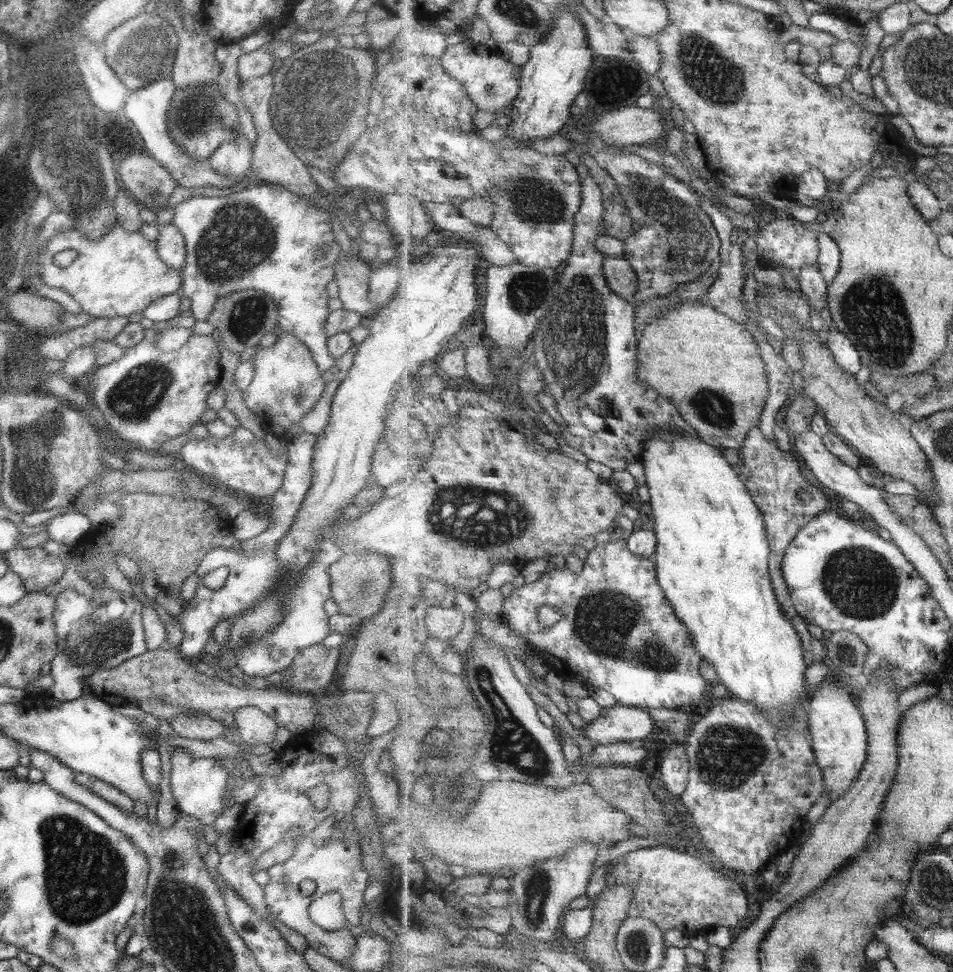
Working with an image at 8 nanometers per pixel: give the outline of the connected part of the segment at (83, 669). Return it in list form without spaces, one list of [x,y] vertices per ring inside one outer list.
[[[99,581],[93,584],[92,601],[75,594],[73,588],[59,587],[54,593],[55,606],[51,620],[55,630],[56,655],[50,659],[52,684],[47,689],[57,702],[75,700],[81,695],[79,678],[89,676],[94,670],[117,666],[124,660],[146,651],[142,628],[142,604],[131,595],[104,587]]]

